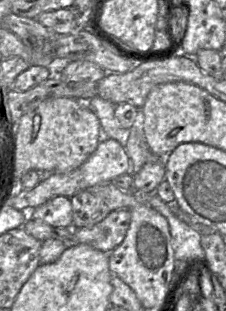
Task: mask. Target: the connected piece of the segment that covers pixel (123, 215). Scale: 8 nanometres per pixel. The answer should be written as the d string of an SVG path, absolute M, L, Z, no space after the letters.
M114 210L90 228L72 228L71 241L62 242L67 248L77 244L87 244L97 250L110 253L124 240L130 221L130 210Z

